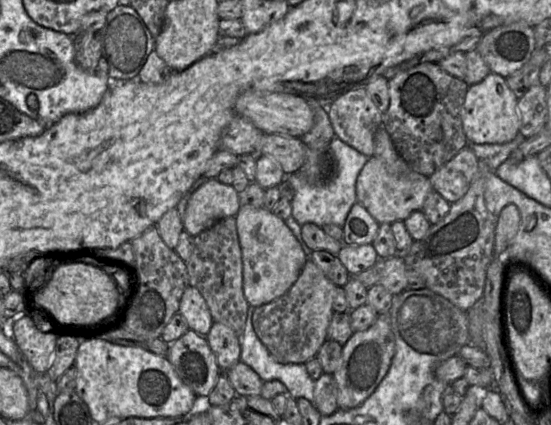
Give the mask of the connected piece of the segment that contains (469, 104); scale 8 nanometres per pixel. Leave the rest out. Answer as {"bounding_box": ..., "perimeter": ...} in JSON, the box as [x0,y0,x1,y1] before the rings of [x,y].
{"bounding_box":[462,72,520,144],"perimeter":[[[490,72],[484,80],[468,87],[462,109],[462,125],[471,144],[503,144],[520,132],[518,98],[506,83],[506,78]]]}

